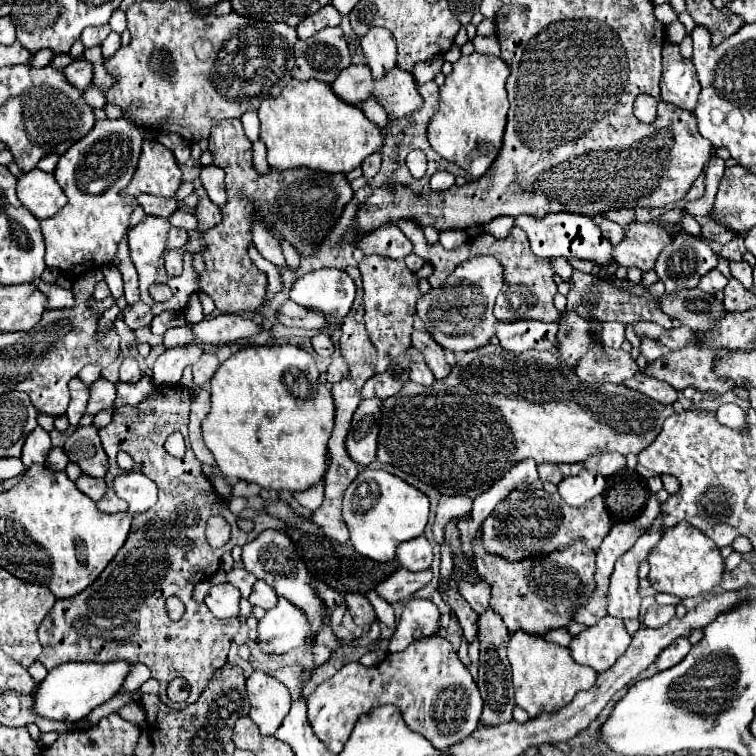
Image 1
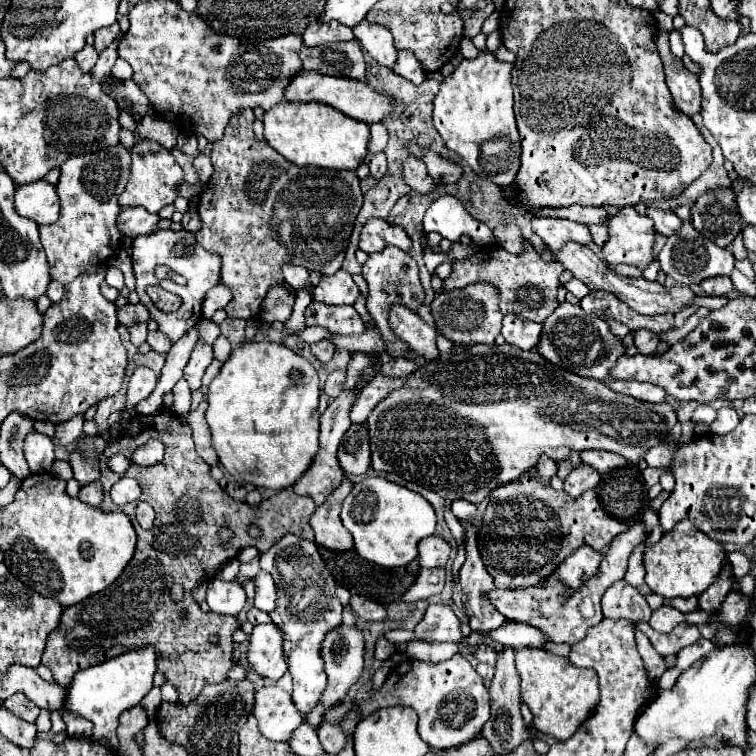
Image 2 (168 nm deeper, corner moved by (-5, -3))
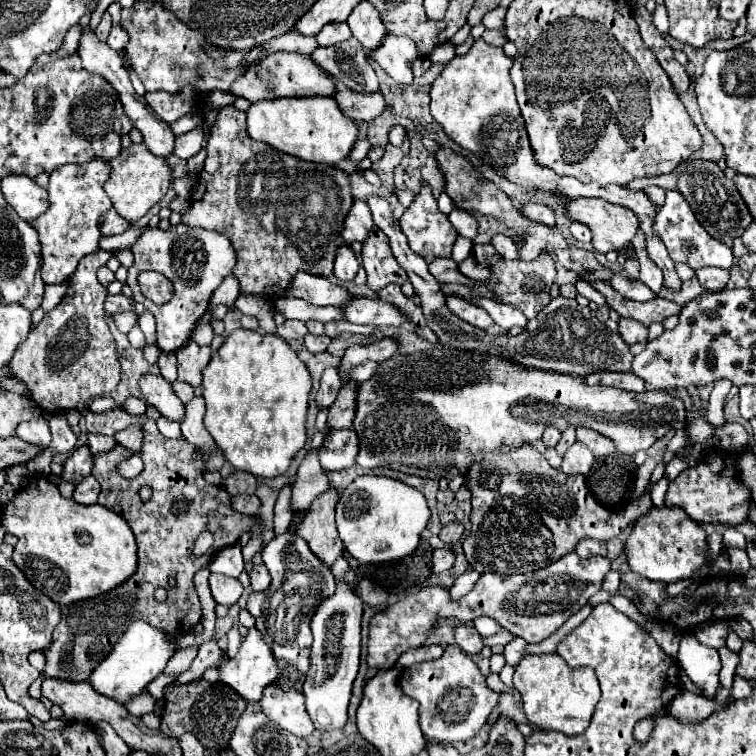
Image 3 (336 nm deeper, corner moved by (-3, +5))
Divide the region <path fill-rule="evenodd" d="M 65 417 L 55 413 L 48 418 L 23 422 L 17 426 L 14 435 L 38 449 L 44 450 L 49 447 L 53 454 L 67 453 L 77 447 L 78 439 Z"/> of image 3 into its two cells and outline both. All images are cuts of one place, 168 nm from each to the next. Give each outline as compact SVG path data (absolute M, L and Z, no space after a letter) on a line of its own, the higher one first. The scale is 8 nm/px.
M57 413L48 417L48 426L50 428L50 434L52 435L52 442L49 444L49 450L53 454L67 453L77 447L77 436L71 430L69 422L65 415Z
M46 417L36 418L30 422L23 422L15 429L14 435L21 438L30 445L35 445L38 449L46 449L52 442L52 435Z

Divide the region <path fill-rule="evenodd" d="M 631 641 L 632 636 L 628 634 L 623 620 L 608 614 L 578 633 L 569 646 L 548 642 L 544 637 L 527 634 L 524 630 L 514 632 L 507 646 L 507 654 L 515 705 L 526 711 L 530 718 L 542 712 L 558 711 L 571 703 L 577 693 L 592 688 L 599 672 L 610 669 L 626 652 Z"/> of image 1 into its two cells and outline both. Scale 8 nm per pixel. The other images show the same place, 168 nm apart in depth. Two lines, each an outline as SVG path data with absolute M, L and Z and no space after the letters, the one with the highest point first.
M606 614L597 623L578 633L569 643L569 648L574 662L602 672L616 663L631 641L632 636L628 634L623 620Z
M524 630L511 634L507 654L512 671L515 705L526 711L530 718L565 707L577 693L592 688L599 675L592 667L574 662L569 646L548 642L544 637L527 634Z

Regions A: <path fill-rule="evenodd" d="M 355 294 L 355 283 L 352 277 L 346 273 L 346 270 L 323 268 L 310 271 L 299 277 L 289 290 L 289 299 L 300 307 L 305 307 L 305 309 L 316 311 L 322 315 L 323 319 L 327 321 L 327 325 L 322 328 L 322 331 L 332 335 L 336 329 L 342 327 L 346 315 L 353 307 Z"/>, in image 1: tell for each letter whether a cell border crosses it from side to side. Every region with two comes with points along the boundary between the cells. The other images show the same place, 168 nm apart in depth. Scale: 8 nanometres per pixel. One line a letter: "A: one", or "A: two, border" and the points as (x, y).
A: one

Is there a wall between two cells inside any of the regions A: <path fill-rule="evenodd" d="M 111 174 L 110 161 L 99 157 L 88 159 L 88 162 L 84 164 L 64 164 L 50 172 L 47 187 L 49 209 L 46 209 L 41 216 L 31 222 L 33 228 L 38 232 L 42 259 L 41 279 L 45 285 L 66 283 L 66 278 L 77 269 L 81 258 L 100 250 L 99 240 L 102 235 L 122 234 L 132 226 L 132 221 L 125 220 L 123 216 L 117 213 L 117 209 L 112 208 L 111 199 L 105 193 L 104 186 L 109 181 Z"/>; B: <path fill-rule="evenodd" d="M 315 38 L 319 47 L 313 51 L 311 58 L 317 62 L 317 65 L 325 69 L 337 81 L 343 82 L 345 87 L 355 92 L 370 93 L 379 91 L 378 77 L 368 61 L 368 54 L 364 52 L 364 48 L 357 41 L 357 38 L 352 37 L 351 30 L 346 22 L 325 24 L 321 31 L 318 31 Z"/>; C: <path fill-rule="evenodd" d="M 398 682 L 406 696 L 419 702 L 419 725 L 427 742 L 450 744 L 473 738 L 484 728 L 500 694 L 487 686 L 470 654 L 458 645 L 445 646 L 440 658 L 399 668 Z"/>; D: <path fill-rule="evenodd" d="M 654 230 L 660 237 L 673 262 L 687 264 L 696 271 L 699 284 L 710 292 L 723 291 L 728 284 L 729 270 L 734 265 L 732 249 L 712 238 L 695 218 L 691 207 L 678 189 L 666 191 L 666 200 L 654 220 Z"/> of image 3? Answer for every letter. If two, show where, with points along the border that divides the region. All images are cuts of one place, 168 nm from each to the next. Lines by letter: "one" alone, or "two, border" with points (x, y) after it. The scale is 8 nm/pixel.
A: two, border (111, 208), (107, 209), (99, 217), (101, 235)
B: two, border (351, 37), (330, 45), (319, 46)
C: one
D: two, border (696, 271), (708, 266), (722, 267), (728, 271)

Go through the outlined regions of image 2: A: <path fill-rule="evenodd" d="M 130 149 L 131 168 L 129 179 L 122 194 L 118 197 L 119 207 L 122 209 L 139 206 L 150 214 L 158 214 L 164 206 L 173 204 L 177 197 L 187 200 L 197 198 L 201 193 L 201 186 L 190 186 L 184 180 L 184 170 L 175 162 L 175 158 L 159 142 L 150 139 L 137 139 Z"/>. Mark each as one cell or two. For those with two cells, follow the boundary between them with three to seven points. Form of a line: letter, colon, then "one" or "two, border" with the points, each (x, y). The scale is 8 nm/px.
A: one

